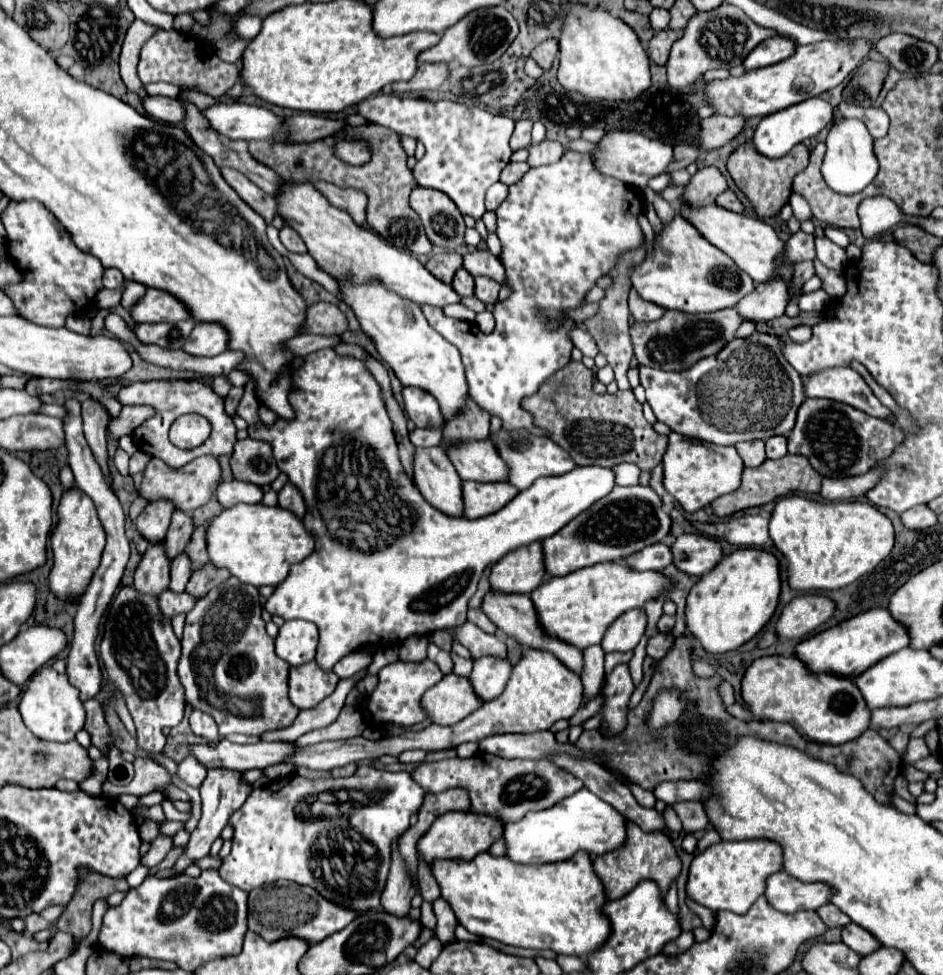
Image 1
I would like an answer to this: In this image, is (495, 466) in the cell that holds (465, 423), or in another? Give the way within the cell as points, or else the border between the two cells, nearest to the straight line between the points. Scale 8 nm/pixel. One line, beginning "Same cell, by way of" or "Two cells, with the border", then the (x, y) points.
Two cells, with the border (449, 444), (468, 440), (482, 441), (489, 438)

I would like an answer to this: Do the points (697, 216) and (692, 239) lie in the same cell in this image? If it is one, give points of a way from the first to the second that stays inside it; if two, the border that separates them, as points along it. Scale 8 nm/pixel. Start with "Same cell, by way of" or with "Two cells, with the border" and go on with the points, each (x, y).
Two cells, with the border (678, 212), (711, 245), (726, 253), (733, 259), (741, 271), (747, 273), (756, 282)

